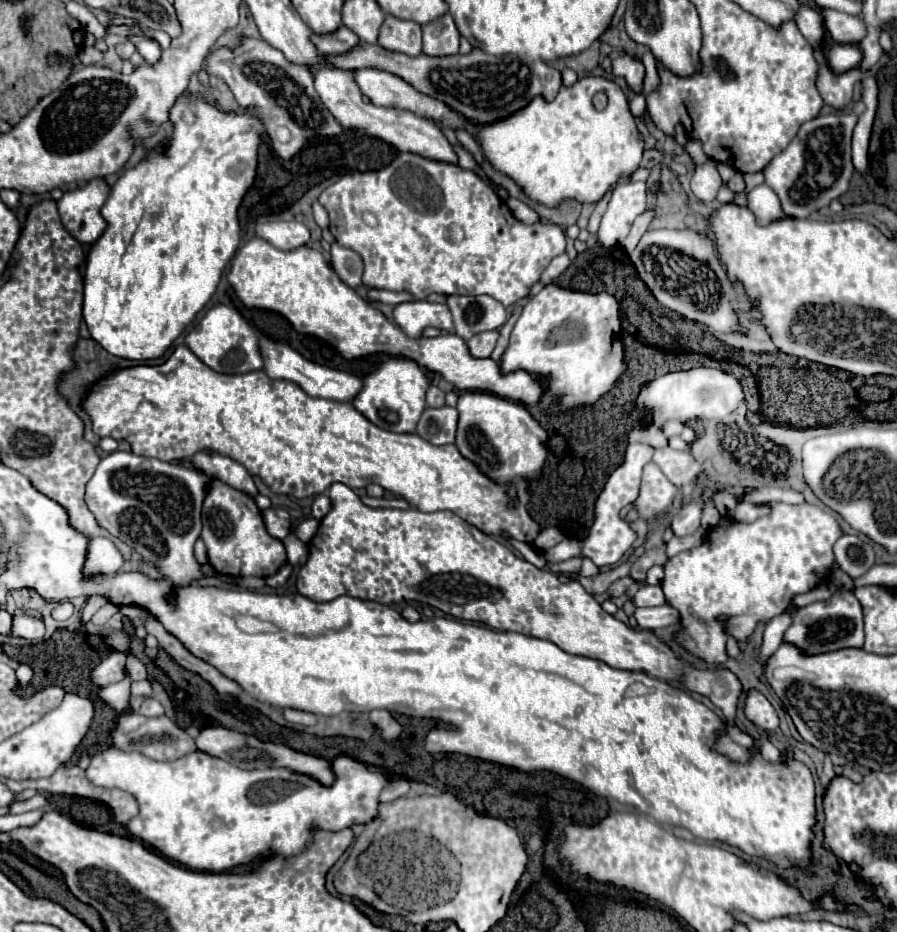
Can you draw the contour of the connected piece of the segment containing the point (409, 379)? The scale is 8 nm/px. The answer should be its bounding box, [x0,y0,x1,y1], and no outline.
[354,357,430,433]

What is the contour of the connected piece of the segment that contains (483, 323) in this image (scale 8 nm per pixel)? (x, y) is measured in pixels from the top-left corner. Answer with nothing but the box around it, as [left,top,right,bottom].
[446,295,508,341]

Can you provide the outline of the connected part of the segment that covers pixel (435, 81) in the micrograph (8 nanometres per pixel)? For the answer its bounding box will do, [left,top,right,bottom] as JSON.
[326,43,562,123]

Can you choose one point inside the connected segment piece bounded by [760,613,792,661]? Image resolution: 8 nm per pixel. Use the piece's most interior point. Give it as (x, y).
(775, 628)

